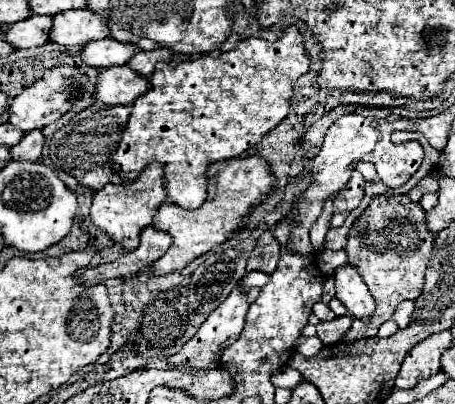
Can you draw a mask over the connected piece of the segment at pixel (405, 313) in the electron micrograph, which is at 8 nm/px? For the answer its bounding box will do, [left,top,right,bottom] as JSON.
[393,300,413,328]

